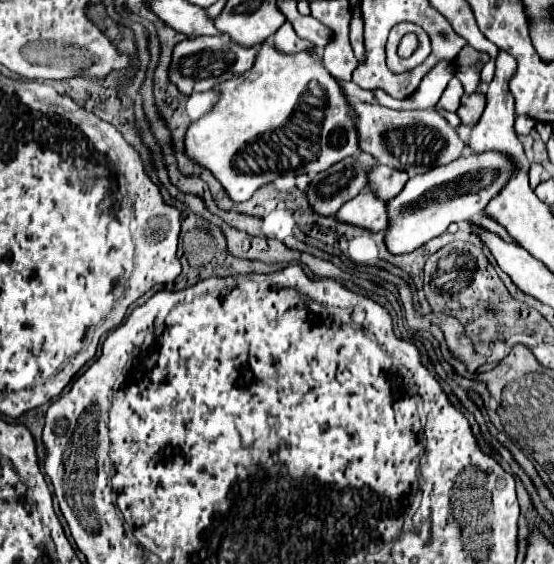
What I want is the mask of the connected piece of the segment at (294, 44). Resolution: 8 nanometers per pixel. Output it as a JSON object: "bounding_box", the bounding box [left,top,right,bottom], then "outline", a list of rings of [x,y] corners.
{"bounding_box":[272,22,318,54],"outline":[[[285,22],[278,32],[272,36],[272,46],[282,54],[296,54],[296,52],[314,52],[318,50],[314,44],[298,38],[289,22]]]}

